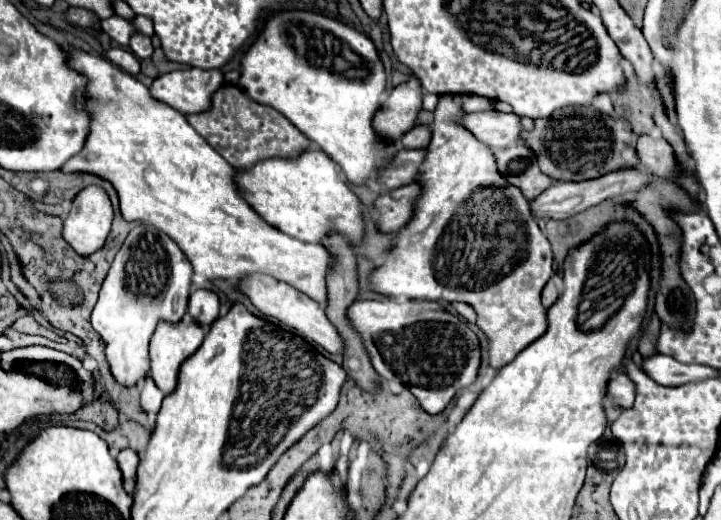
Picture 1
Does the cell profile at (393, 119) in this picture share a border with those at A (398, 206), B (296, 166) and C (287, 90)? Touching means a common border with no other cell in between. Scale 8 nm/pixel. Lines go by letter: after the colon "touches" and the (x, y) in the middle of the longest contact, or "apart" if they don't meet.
A: apart
B: apart
C: touches (373, 125)

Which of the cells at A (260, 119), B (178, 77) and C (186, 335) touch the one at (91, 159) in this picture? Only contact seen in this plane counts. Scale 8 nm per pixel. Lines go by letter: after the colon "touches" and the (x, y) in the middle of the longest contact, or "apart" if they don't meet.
A: touches (209, 143)
B: touches (165, 103)
C: apart

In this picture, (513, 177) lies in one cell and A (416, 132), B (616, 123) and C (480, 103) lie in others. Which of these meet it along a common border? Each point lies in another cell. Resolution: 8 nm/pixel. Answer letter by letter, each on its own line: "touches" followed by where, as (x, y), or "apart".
A: apart
B: touches (538, 163)
C: apart

